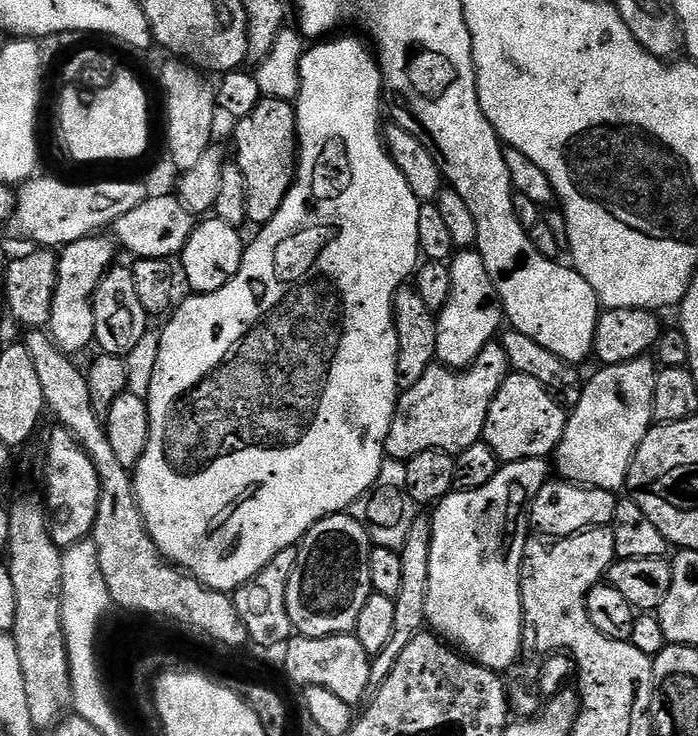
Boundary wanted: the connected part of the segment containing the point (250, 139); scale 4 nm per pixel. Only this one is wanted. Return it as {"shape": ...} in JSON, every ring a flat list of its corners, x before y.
{"shape":[[261,98,258,106,246,114,246,118,235,121,236,127,236,156,234,162,240,167,242,178,246,180,246,214,248,224,263,226,278,214,286,194,292,189,296,180,296,166,298,163,298,137,296,135,296,109,287,100,269,100]]}

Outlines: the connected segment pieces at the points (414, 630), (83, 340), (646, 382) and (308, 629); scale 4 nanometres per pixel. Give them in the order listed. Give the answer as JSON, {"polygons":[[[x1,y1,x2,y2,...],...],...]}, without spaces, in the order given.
{"polygons":[[[417,515,414,526,410,526,410,534,406,534,406,542,399,548,402,558,402,587,396,595,394,606,394,635,382,650,382,654,372,657,370,678,373,685,379,686,390,678,394,664,402,655,402,650,410,646,412,639,425,631,428,619,426,618,426,598,430,590,430,542,432,541,432,522,427,515]],[[100,234,87,236,78,242,64,245,58,252,58,282,47,331,52,341,69,354,84,352,88,347,93,347,96,338,92,296,98,290,101,278,113,267,115,260,112,259,118,253,117,245,111,239,103,240,102,237]],[[641,358,597,369,592,377,587,377,582,402,568,412,568,425,554,461,561,481,619,493,627,485,628,471,638,446,642,446,642,438,654,427,652,407,658,368,651,359]],[[352,514,328,516,324,520,319,520,304,535,298,545,298,566,294,566,294,574,290,574,290,586,286,594,290,622,299,635,314,638,342,636,355,629,358,614,362,614,362,606,366,606,366,598,370,598,373,593,370,582,370,554,373,547,367,530]]]}

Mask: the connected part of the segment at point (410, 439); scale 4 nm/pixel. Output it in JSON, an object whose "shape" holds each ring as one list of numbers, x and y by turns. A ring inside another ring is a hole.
{"shape":[[499,342,488,344,469,368,457,370,446,368,439,362,431,364,426,370,426,374,422,374,422,378,418,378,418,382,414,382,414,386,405,388,399,393,396,413,384,443,387,459,407,462,410,458,414,458,414,454,422,454,422,450,442,450,459,454,468,447,481,443,490,402,494,402,494,394,498,394,502,382,506,382,509,374,506,350,502,350]]}

